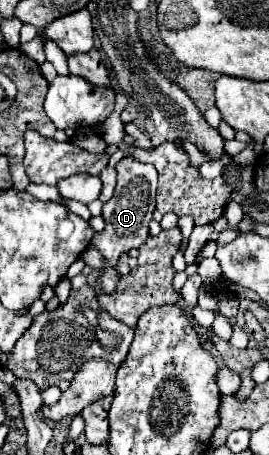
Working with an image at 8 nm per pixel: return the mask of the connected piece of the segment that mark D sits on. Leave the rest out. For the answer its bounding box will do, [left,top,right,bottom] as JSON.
[92,157,158,293]

